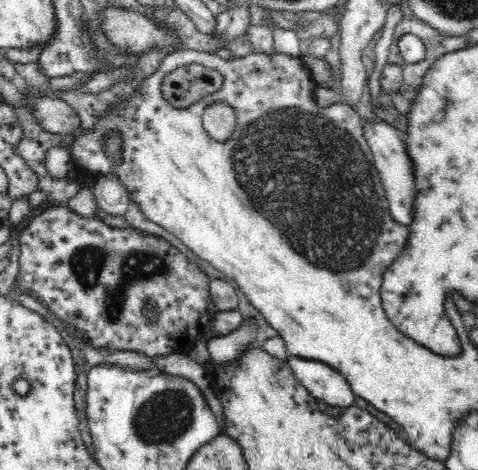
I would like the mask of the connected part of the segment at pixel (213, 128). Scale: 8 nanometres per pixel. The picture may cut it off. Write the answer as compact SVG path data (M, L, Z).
M212 104L204 110L203 126L217 142L228 141L237 126L236 116L230 105Z

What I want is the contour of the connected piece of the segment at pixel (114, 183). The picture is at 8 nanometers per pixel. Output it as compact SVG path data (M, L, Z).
M116 172L100 175L90 188L96 203L96 209L107 215L123 216L130 206L128 191Z

